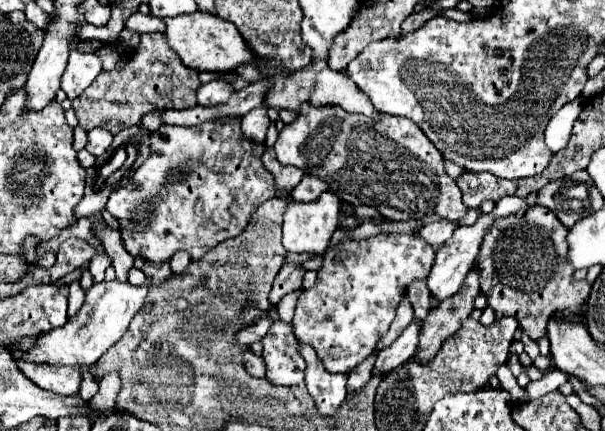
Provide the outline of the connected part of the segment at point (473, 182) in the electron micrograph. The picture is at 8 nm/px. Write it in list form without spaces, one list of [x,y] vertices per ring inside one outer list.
[[[462,172],[456,178],[460,190],[462,190],[462,200],[466,202],[468,208],[478,208],[484,200],[494,200],[498,202],[504,196],[520,196],[524,198],[528,192],[532,192],[532,180],[528,182],[528,178],[522,180],[514,180],[510,184],[510,180],[498,178],[490,172]]]

